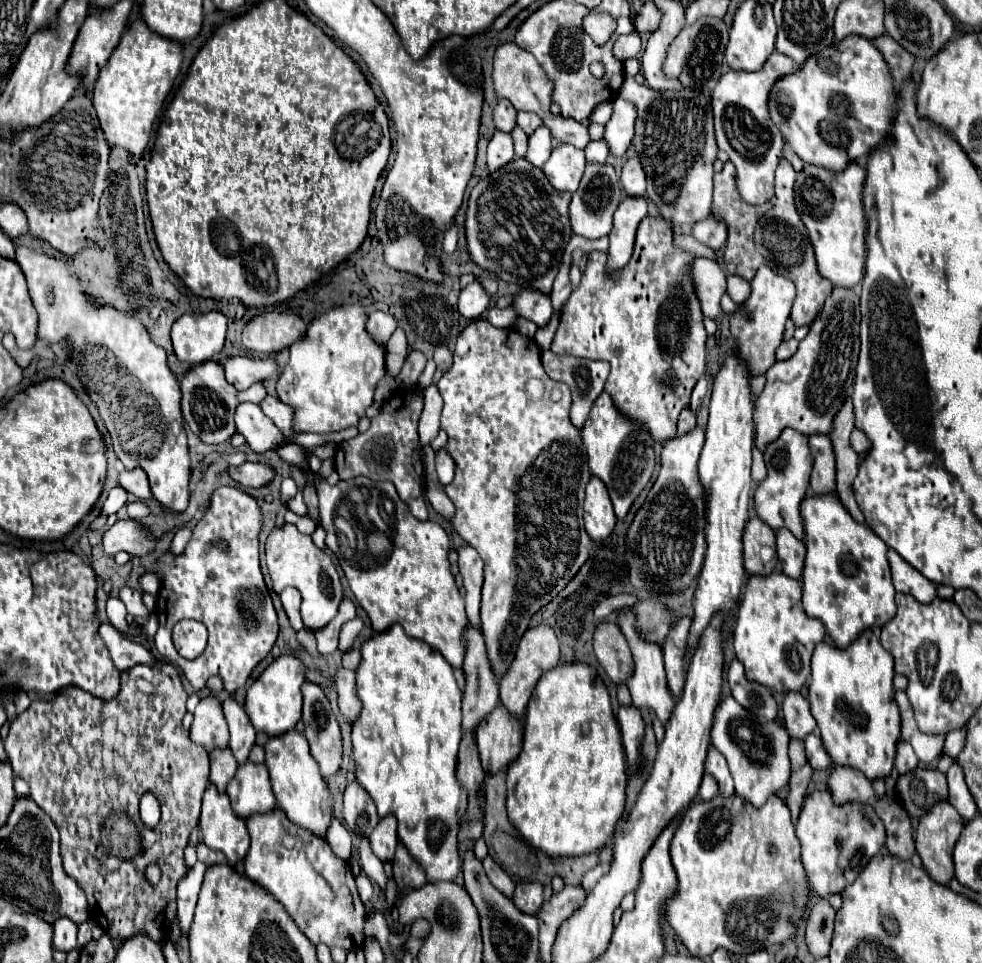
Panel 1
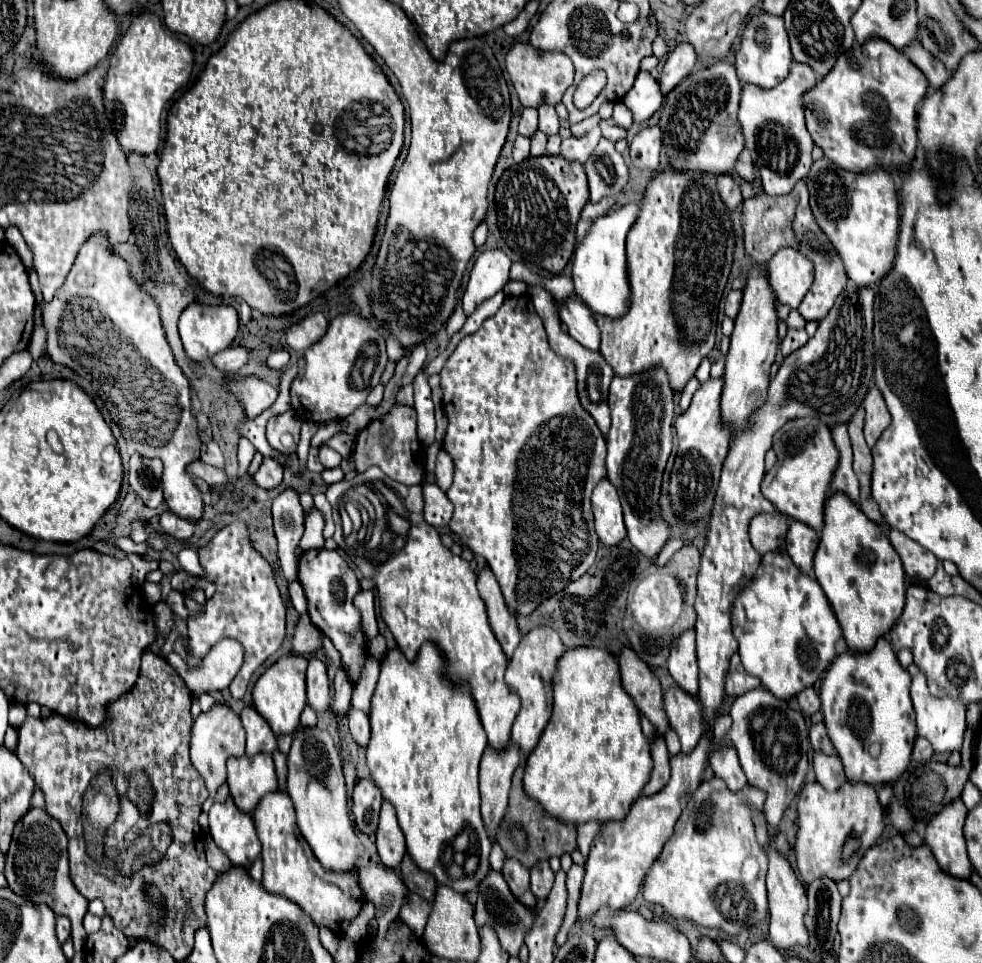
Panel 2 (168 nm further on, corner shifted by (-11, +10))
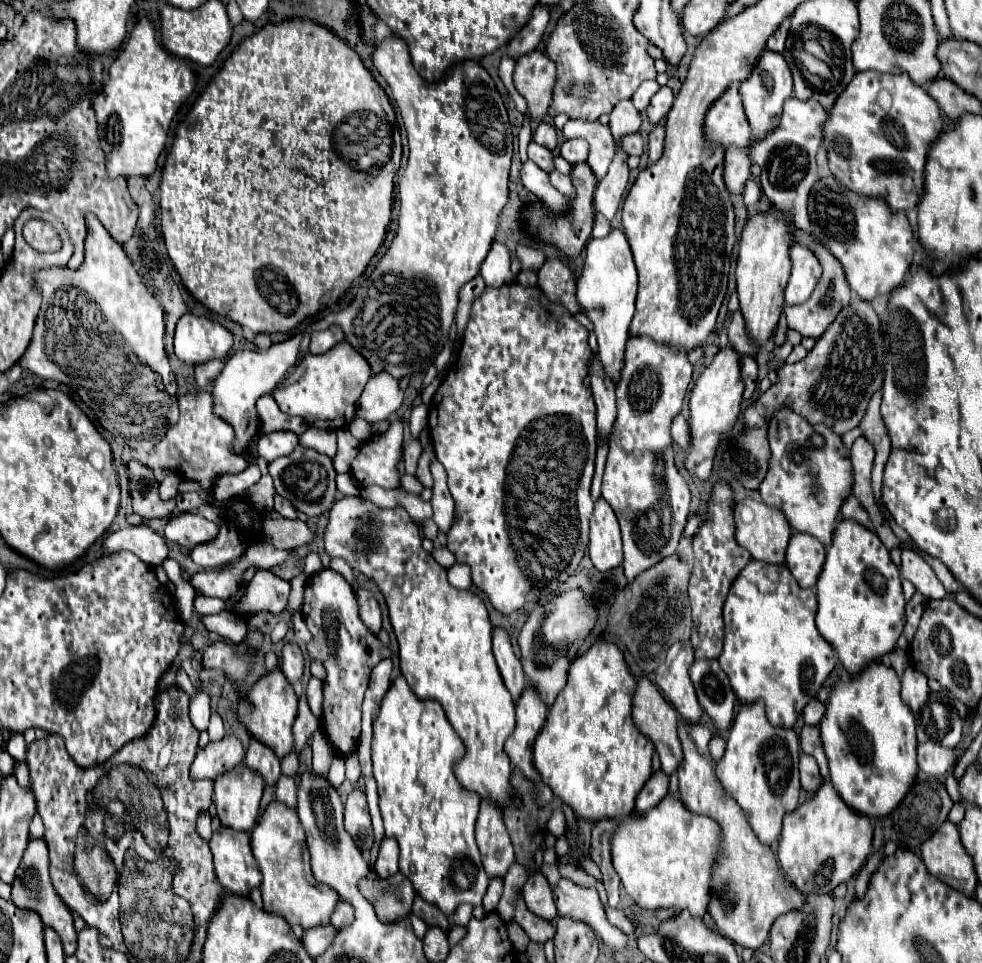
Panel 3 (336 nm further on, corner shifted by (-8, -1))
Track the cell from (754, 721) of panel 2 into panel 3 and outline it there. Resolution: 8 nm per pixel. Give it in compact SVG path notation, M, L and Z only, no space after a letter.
M740 702L738 714L730 726L726 752L718 762L718 776L734 800L744 810L756 836L764 846L772 846L782 832L782 818L798 806L800 740L794 730L772 726L764 714L764 702Z

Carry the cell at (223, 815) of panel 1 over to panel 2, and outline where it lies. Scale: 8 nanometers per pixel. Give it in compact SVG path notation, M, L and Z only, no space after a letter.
M233 799L215 803L209 811L209 831L217 847L229 857L231 865L249 869L261 857L261 843L253 819L239 811Z

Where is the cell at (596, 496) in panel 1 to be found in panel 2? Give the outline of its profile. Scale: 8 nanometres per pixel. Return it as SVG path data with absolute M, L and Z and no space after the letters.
M607 479L599 481L599 485L593 489L591 503L593 503L595 531L599 535L599 541L605 547L619 545L619 541L625 539L625 525L615 487L611 487Z

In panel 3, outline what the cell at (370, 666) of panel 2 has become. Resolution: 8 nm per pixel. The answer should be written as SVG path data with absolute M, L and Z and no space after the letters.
M384 836L378 848L378 858L376 858L376 872L380 876L392 876L400 872L398 868L398 858L400 858L400 846L396 838Z

